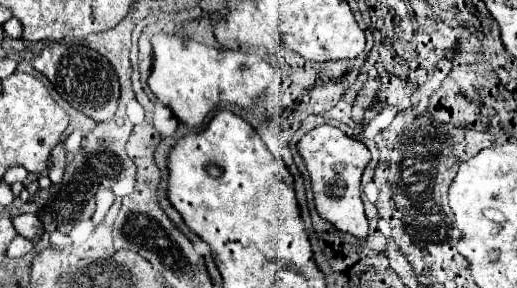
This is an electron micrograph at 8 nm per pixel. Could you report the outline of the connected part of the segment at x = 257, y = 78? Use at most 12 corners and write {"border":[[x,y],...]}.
{"border":[[175,34],[151,38],[147,84],[201,126],[219,102],[253,106],[271,62]]}

